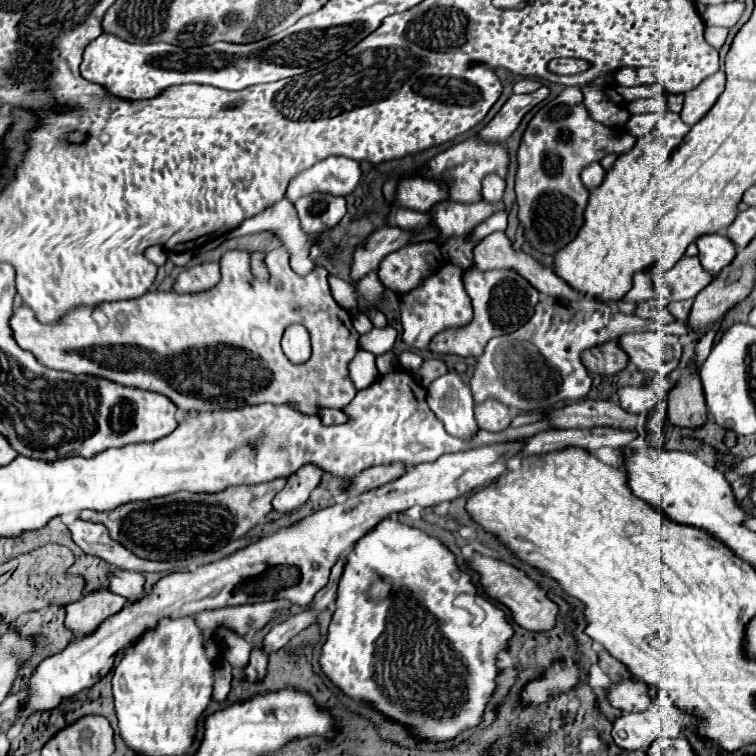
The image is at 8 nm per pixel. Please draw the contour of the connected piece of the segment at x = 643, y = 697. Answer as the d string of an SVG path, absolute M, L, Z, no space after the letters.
M624 679L612 685L606 693L612 707L620 711L644 711L650 705L648 687L636 679Z

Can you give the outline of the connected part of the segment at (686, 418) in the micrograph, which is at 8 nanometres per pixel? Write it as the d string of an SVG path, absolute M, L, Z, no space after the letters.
M688 365L678 387L668 395L668 419L672 425L688 429L698 429L708 421L700 377L692 365Z

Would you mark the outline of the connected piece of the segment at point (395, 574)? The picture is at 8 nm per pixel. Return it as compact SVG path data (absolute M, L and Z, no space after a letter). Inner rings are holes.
M386 519L386 521L380 521L370 533L366 533L366 537L362 537L346 557L344 573L342 573L342 579L340 579L340 585L338 585L336 611L332 615L332 621L330 621L330 627L328 627L328 637L326 637L326 643L322 645L322 653L320 653L318 663L320 663L322 673L346 697L370 705L374 711L382 713L392 723L404 725L408 735L416 743L422 743L422 741L426 741L426 743L446 743L446 741L456 739L464 729L472 729L482 721L486 703L490 701L490 697L492 697L492 693L494 693L494 689L498 685L496 683L496 677L500 675L498 653L508 649L508 643L510 643L512 635L514 635L514 629L508 623L506 613L494 601L490 601L488 597L478 595L478 587L472 583L472 577L456 565L456 557L448 547L444 547L436 537L430 537L424 531L416 529L416 527L408 527L408 525L400 523L400 521ZM376 577L380 577L384 581L390 581L390 585L392 585L390 595L384 601L372 601L368 597L368 587L370 587L372 581L376 581Z

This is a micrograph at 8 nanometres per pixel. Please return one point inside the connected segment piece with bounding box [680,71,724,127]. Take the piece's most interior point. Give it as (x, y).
(698, 101)

